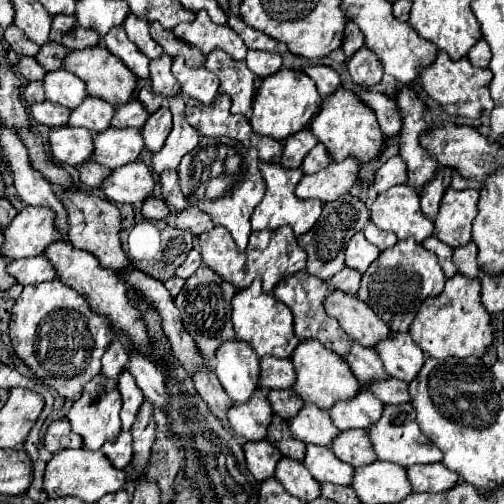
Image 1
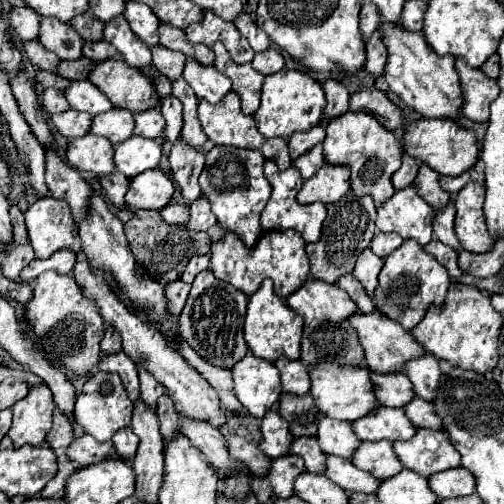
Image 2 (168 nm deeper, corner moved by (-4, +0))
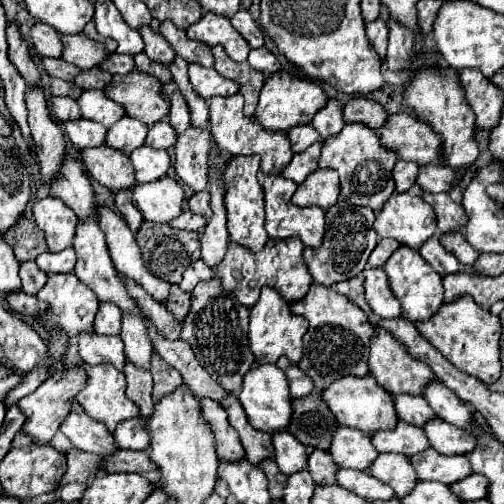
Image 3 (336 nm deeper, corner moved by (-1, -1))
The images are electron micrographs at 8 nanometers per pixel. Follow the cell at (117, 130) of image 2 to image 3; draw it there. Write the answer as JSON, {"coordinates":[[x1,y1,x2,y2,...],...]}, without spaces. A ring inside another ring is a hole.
{"coordinates":[[124,115,122,119,118,119,106,133,106,145,120,149,124,153,144,145,148,133,148,125,140,123,138,119,130,119,128,115]]}

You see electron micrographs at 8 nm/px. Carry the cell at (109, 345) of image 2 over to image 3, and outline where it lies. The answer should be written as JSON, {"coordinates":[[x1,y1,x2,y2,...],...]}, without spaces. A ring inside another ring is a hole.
{"coordinates":[[100,303,100,309,98,309,96,321,94,321,94,331,98,335,104,335,104,337,120,335,120,331,122,331,122,311,114,303]]}

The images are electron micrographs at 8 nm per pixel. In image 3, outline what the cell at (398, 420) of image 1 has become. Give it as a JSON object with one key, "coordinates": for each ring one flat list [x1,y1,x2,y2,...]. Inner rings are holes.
{"coordinates":[[428,447,410,457,410,463,422,481,440,481,440,483,456,483,472,473,470,463,464,455,442,455]]}

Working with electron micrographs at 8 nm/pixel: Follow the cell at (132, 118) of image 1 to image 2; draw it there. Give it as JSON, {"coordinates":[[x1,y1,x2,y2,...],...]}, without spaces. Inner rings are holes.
{"coordinates":[[145,110,135,114,135,134,143,138,163,138,163,114,161,110]]}

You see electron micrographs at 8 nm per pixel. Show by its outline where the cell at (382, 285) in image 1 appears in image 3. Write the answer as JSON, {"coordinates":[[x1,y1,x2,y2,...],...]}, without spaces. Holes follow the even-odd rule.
{"coordinates":[[380,239,378,245,376,245,376,249,372,251,372,255,368,259,368,265,370,267,382,267,384,265,384,271,386,271,388,283,390,283,390,289,392,289,394,297,400,301,402,317,406,321,410,321,410,323,428,321,438,311,438,307,444,303,442,277,424,261,424,257,416,249,404,247,396,239]]}

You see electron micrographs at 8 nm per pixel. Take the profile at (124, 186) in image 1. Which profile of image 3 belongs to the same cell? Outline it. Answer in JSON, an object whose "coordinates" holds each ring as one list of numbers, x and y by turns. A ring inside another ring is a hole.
{"coordinates":[[160,177,150,183,136,183,132,187,132,193,136,209,146,221,168,223,182,211,184,191,170,177]]}

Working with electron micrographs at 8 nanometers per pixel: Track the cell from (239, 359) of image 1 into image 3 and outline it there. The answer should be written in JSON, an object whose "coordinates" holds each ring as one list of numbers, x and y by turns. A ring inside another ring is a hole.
{"coordinates":[[264,363,264,365,254,365,246,375,244,375,244,381,242,381,242,387,240,387,240,393,238,393,238,399,248,415,248,421,252,427,260,429,260,431,280,431,280,429,286,429,288,421,290,421,290,415,292,415,292,405,290,405,290,389,288,389,288,381,286,381,286,375,282,373,282,369,278,369,276,365,270,365,270,363]]}

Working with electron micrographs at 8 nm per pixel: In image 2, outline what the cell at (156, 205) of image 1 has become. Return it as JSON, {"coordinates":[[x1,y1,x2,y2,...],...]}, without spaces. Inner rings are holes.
{"coordinates":[[169,204,161,210,161,216,167,224,187,224,189,218,189,206,181,206,181,204]]}

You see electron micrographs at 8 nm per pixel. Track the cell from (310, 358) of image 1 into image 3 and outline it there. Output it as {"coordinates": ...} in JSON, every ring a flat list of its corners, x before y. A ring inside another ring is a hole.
{"coordinates":[[346,375,346,377,336,379,334,383,330,383,330,387,326,387,322,391,322,401,334,413,338,423,342,423,346,427,356,427,364,433,382,431,384,427,394,427,396,419,398,419,398,415,392,407,392,395,388,391,384,391,384,387,380,387,376,383,376,379,372,379,372,375,366,375,366,377]]}

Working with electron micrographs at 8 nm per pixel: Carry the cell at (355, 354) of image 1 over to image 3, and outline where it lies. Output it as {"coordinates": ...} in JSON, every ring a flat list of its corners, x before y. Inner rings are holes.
{"coordinates":[[394,395,394,409,400,419,416,427,422,427,424,419,428,419,428,415,434,415,422,395]]}

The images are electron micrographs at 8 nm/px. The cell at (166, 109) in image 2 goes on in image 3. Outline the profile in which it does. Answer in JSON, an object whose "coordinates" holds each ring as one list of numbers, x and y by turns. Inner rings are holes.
{"coordinates":[[170,87,170,113,168,113,168,123,174,127,176,133,182,133,184,129,190,127,190,119,188,119,188,105,184,103,184,97,180,95,180,91,176,91,176,87]]}

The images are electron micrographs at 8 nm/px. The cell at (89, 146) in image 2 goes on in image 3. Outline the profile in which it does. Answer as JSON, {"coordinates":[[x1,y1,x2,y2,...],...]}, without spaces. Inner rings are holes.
{"coordinates":[[108,145,88,147,80,151,80,161,96,181,112,191,134,185,132,167,128,167,128,157,124,151,116,151]]}

